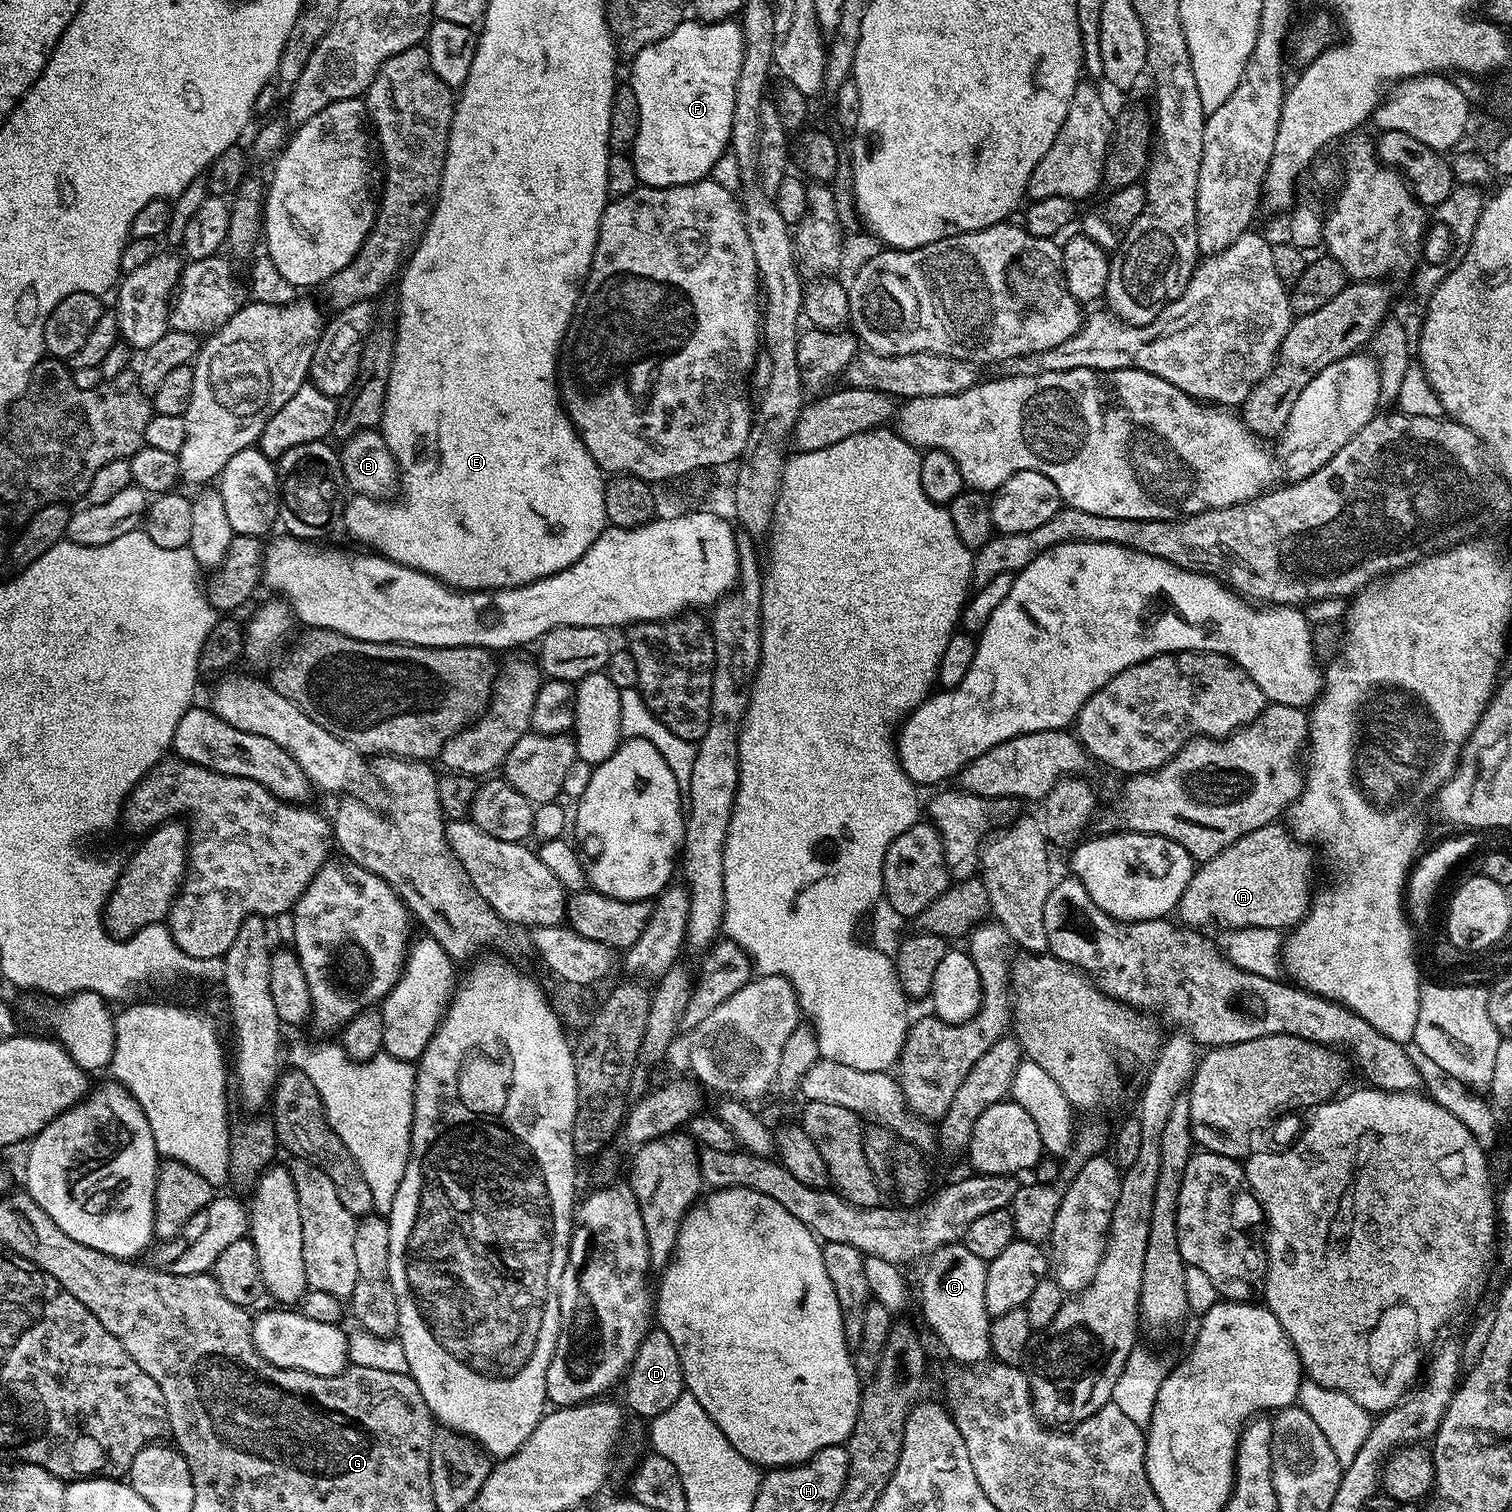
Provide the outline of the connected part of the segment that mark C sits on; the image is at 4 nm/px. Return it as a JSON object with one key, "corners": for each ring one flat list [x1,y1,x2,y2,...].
{"corners":[[962,1242,947,1244,934,1250,927,1257,926,1263,928,1265,924,1268,924,1277,920,1280,920,1308,924,1311,925,1322,932,1327,933,1334,940,1339,941,1346,956,1359,957,1365,983,1365,992,1356,990,1317,986,1310,987,1263,982,1258,978,1258,978,1254,970,1254,970,1250]]}

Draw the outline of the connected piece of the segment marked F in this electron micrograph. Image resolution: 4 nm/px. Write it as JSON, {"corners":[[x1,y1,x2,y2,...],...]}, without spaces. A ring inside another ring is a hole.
{"corners":[[696,18,685,19,677,28,670,30,666,38,646,46,634,57,631,57,632,77,630,83,634,90,634,98,638,98,640,107,640,121,638,122,638,138,631,150,631,158,634,162,637,181,646,188,669,188,670,186,682,186,693,184,699,180,711,177,714,162,722,158,724,152,729,151,730,122,734,122,734,90,738,86,738,70,742,70,742,58,744,57,744,35,739,23,735,19,726,19,716,23,701,23]]}

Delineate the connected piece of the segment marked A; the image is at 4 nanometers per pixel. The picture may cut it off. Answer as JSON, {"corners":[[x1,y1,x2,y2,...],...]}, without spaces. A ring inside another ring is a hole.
{"corners":[[1277,822,1275,824,1267,824,1258,830,1254,830,1250,834,1246,834,1242,838,1238,838,1238,842,1234,842,1230,846,1226,846,1226,850,1222,850,1222,854,1218,854,1214,858,1203,861,1193,871,1190,882,1186,886,1186,890,1182,894,1180,903,1178,905,1178,917,1180,916,1179,923,1188,930,1208,930,1211,924,1217,924,1220,928,1225,930,1233,930,1244,927,1270,927,1279,930,1291,930,1304,919,1305,914,1314,899,1314,887,1312,888,1312,879,1316,876,1316,864,1312,861,1311,847,1305,846,1301,841,1297,840,1292,835,1291,831,1283,823]]}

